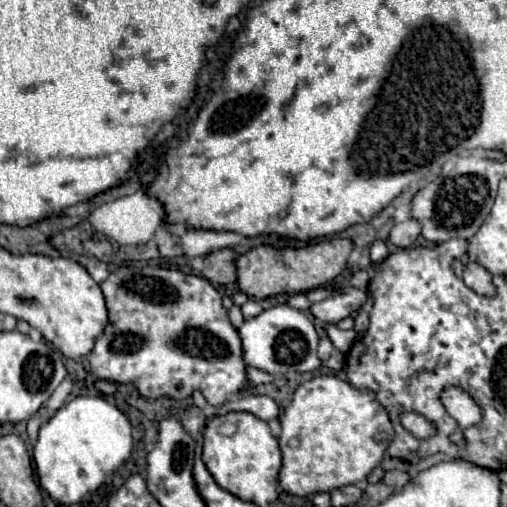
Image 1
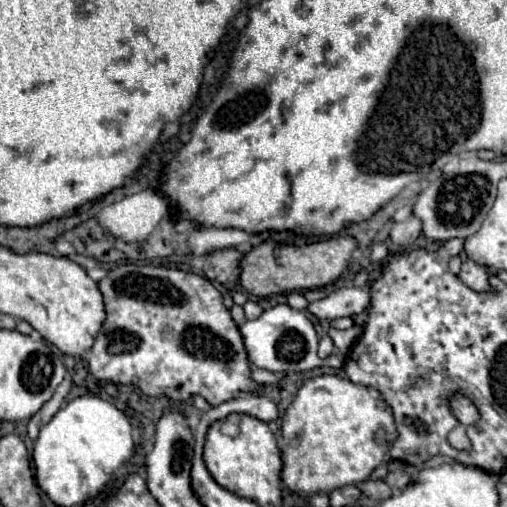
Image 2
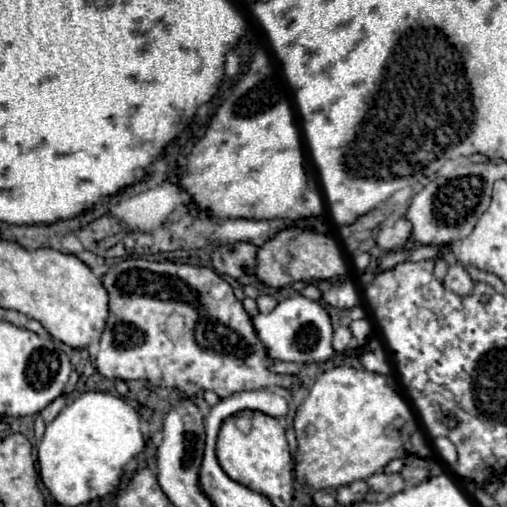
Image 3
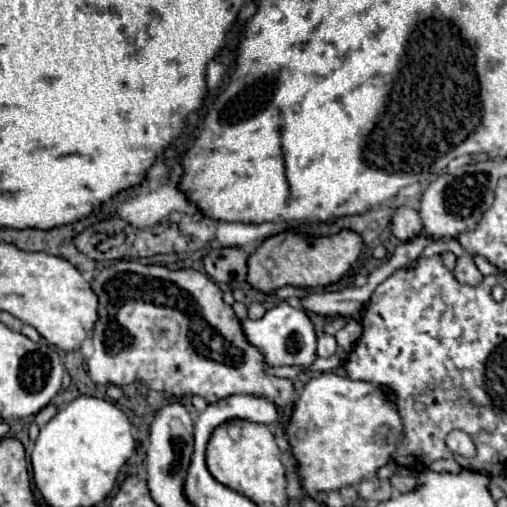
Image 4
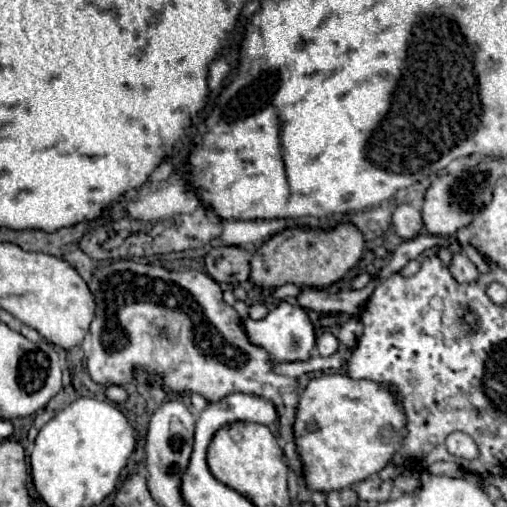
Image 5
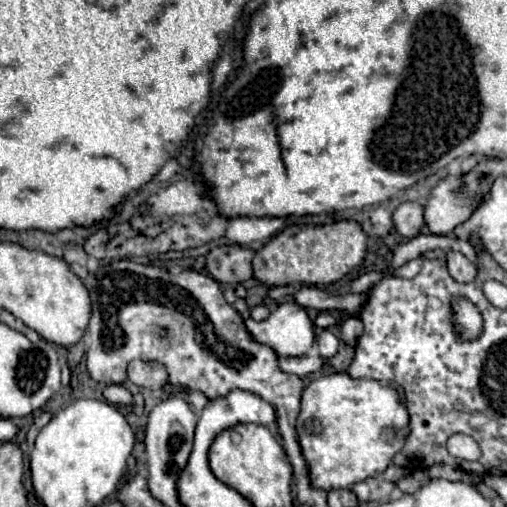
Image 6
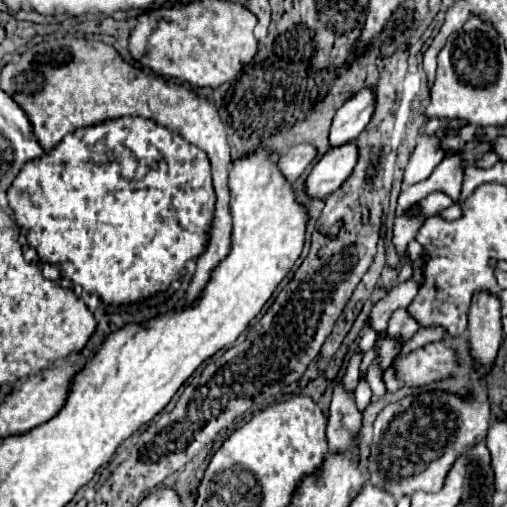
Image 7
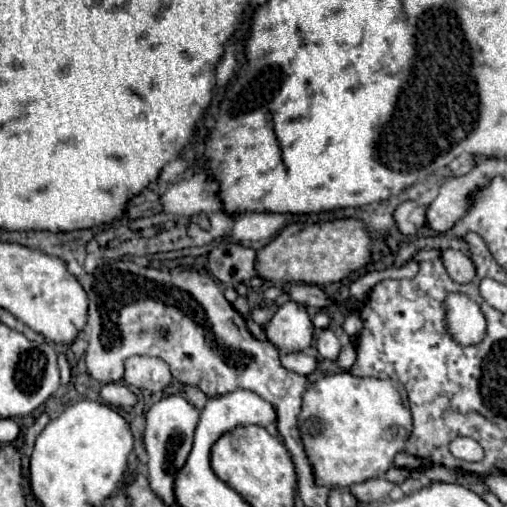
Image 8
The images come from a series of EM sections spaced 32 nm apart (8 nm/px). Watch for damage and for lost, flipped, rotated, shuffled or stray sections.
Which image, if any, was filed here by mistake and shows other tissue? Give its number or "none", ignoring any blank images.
7

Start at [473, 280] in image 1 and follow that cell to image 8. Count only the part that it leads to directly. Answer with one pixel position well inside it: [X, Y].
[462, 271]

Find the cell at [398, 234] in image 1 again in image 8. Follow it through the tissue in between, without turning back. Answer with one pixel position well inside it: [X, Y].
[410, 217]

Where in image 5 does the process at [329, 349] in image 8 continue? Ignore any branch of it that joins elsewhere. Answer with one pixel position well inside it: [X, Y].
[328, 344]

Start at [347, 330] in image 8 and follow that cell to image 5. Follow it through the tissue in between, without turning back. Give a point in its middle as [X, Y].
[351, 332]

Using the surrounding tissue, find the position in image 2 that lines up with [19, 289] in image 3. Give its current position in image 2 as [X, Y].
[13, 292]

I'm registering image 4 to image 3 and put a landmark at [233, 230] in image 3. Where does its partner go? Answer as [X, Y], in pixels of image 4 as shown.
[223, 236]

